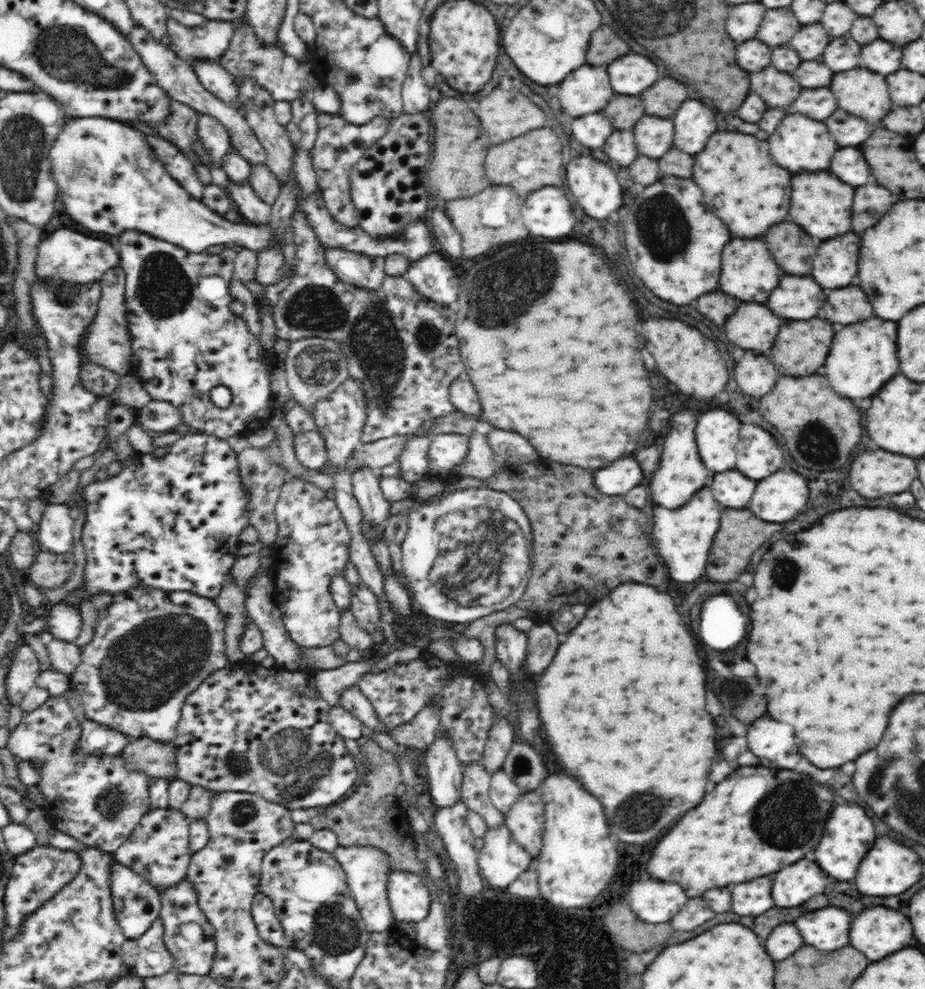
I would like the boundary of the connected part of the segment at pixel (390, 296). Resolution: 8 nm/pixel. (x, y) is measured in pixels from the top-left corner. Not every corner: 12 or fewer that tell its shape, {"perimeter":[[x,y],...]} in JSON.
{"perimeter":[[301,210],[277,338],[335,340],[361,443],[456,408],[455,307],[345,283]]}

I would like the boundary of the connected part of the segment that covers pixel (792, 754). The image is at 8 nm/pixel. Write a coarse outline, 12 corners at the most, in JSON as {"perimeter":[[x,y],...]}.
{"perimeter":[[760,718],[748,728],[750,750],[792,770],[800,752],[790,726]]}

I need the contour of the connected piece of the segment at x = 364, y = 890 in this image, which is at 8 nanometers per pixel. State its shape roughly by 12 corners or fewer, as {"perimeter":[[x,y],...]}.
{"perimeter":[[338,846],[367,930],[393,929],[388,855],[370,846]]}

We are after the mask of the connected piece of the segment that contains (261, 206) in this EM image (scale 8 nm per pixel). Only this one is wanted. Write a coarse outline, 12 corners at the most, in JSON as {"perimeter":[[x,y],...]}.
{"perimeter":[[230,182],[226,191],[235,208],[256,225],[268,225],[271,206],[251,185]]}

